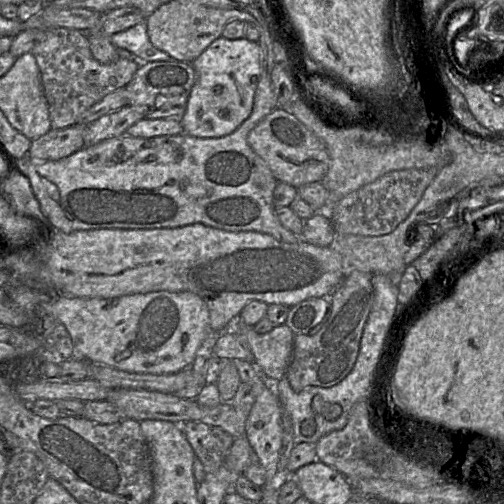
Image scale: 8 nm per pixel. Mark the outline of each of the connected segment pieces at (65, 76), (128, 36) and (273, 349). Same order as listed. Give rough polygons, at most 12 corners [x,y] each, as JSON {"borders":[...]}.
{"borders":[[[45,30],[37,61],[51,129],[63,129],[138,70],[102,64],[87,33]],[[146,22],[110,42],[145,62],[176,61],[150,42]],[[238,316],[219,332],[244,336],[269,382],[286,376],[295,335],[285,324],[258,334]]]}

